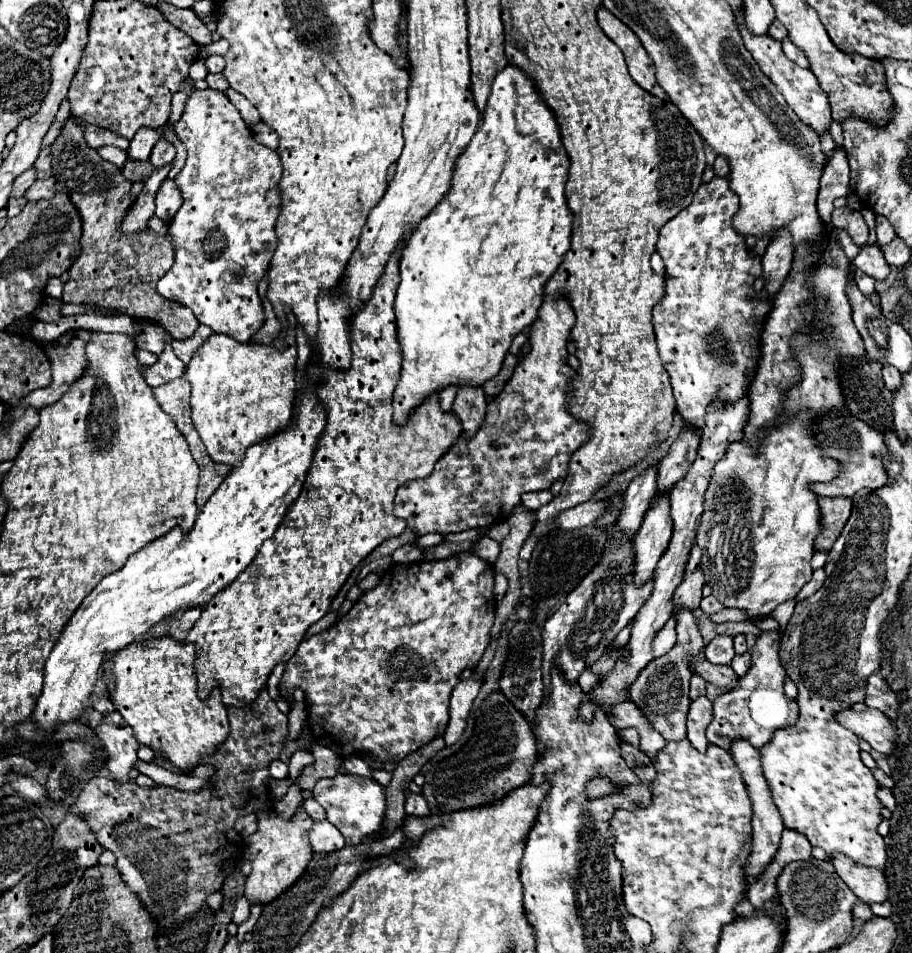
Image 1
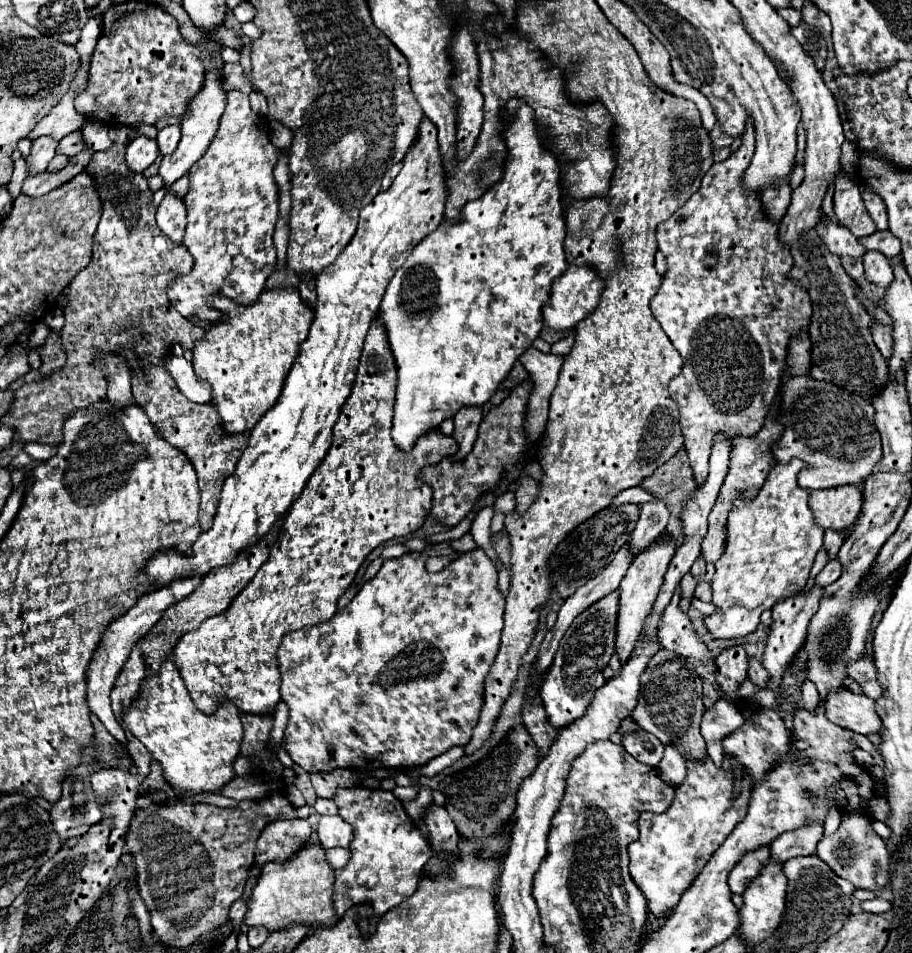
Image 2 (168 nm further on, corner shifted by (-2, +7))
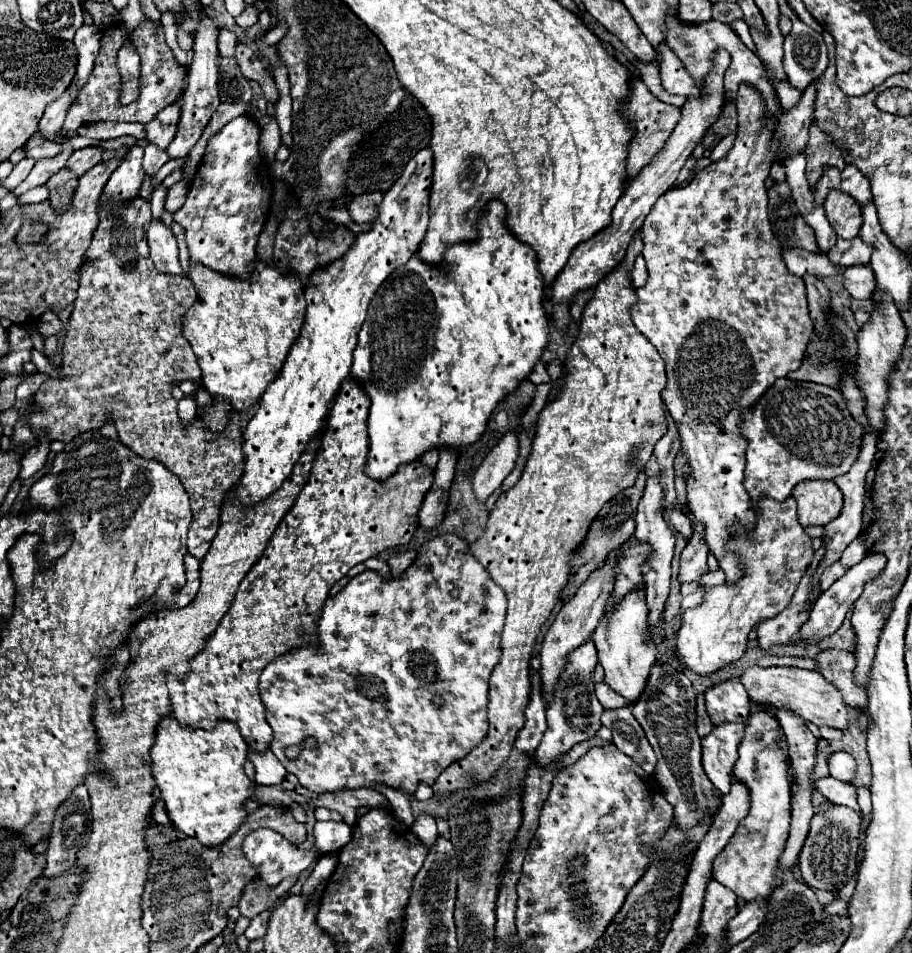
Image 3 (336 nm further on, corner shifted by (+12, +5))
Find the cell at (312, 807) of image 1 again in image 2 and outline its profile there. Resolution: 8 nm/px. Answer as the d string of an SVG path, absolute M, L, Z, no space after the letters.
M322 797L316 799L314 809L316 809L316 813L320 813L320 815L332 815L332 813L338 813L334 801L332 801L332 799L322 799Z

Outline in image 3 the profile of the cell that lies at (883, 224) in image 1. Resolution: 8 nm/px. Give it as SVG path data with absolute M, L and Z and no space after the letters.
M846 165L846 169L842 171L840 179L842 179L842 191L852 195L860 205L866 205L868 201L872 201L870 183L868 183L868 179L856 167Z

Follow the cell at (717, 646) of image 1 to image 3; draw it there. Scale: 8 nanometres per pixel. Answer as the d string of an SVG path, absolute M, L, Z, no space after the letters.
M730 679L708 689L706 709L714 725L746 723L750 715L750 699L740 679Z

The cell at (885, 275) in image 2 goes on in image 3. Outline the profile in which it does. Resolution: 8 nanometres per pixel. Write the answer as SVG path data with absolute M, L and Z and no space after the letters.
M854 265L844 269L844 287L854 299L870 299L874 289L876 289L876 279L874 271L868 265Z

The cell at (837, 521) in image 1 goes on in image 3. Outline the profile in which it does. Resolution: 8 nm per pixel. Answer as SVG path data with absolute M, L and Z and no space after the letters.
M812 481L812 483L798 483L792 491L792 497L798 503L798 521L800 525L826 525L836 519L842 511L842 493L834 481Z

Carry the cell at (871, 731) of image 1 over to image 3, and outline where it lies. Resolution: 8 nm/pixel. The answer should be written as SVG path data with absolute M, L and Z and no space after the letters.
M758 665L750 667L744 671L744 675L740 677L742 685L748 691L748 697L752 701L764 703L768 701L774 707L784 707L794 711L796 715L800 715L802 719L822 727L834 727L840 731L848 729L848 721L850 721L850 713L848 713L848 705L842 701L840 691L828 683L818 671L808 671L808 669L796 669L796 667L768 667L762 669Z

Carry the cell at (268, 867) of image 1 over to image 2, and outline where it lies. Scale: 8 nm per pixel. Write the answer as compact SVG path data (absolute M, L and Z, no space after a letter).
M320 843L302 845L284 863L268 861L262 865L258 883L252 891L244 923L248 927L268 927L270 931L282 929L290 923L310 923L310 925L334 925L338 921L332 907L332 885L334 869L326 861L324 847Z

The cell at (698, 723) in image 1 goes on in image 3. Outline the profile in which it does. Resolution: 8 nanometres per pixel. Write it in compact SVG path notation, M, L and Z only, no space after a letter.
M742 723L716 725L714 731L702 739L702 765L714 787L726 795L738 757L738 743L744 735Z

